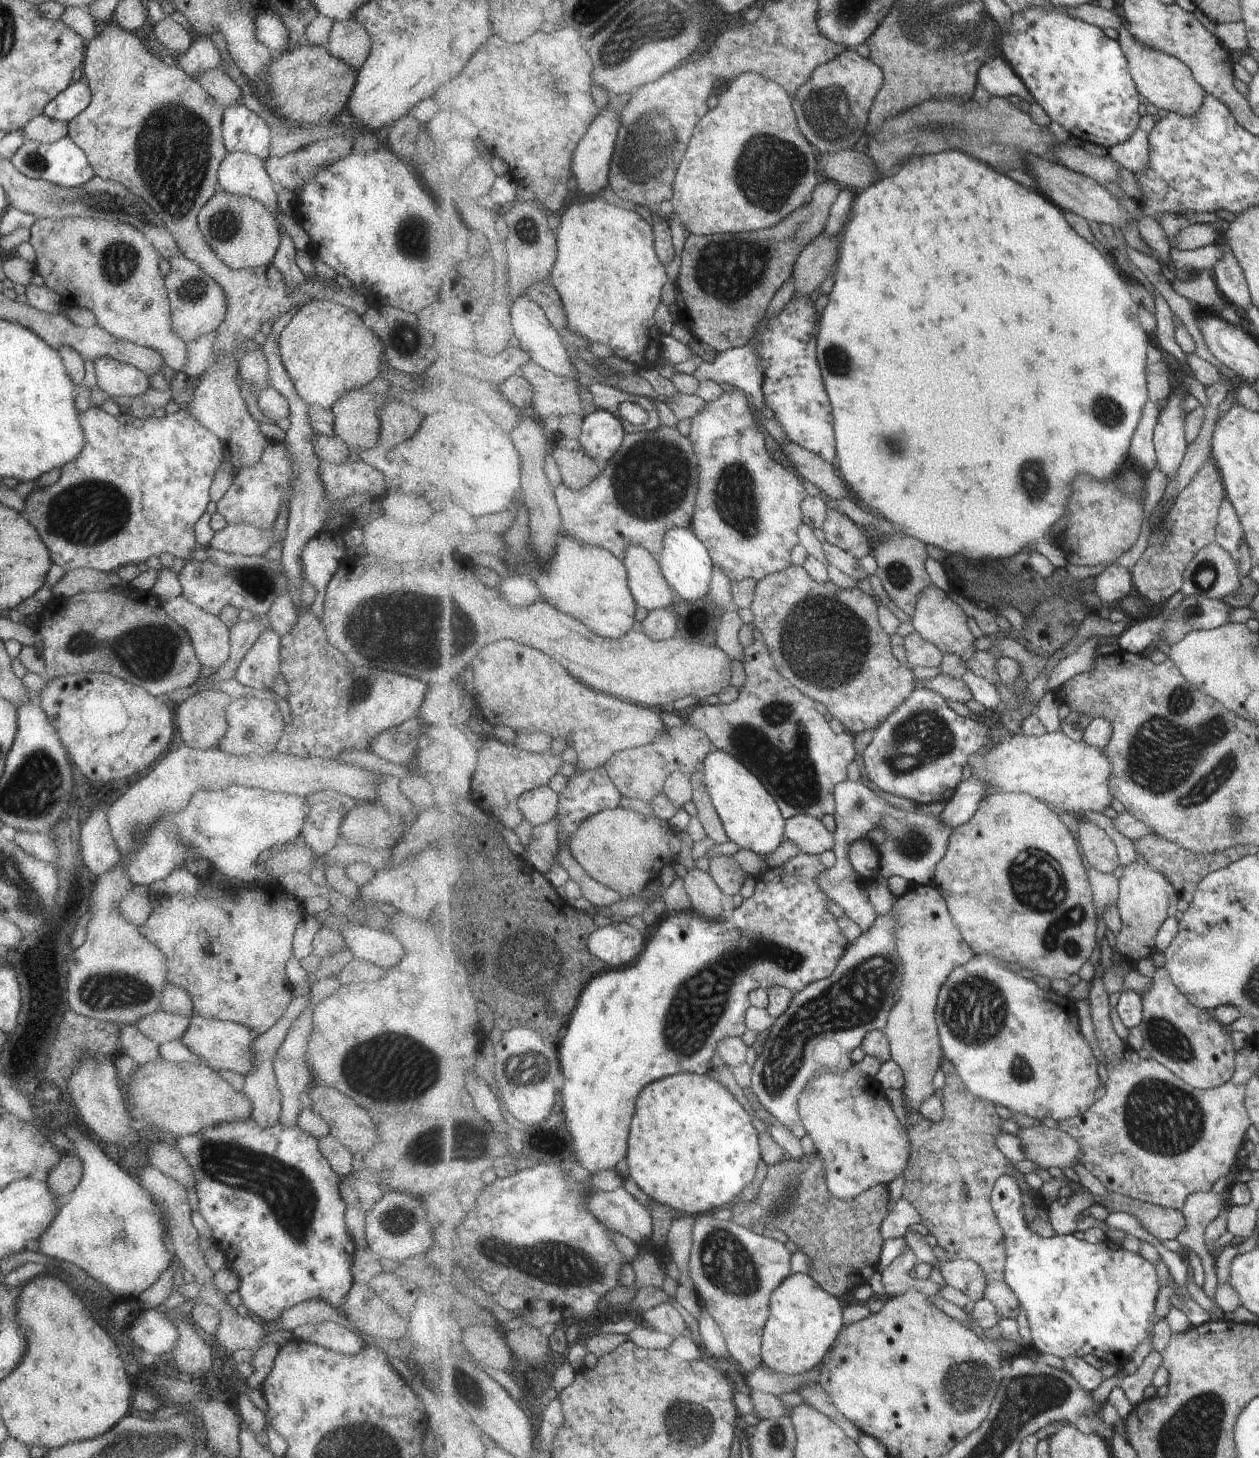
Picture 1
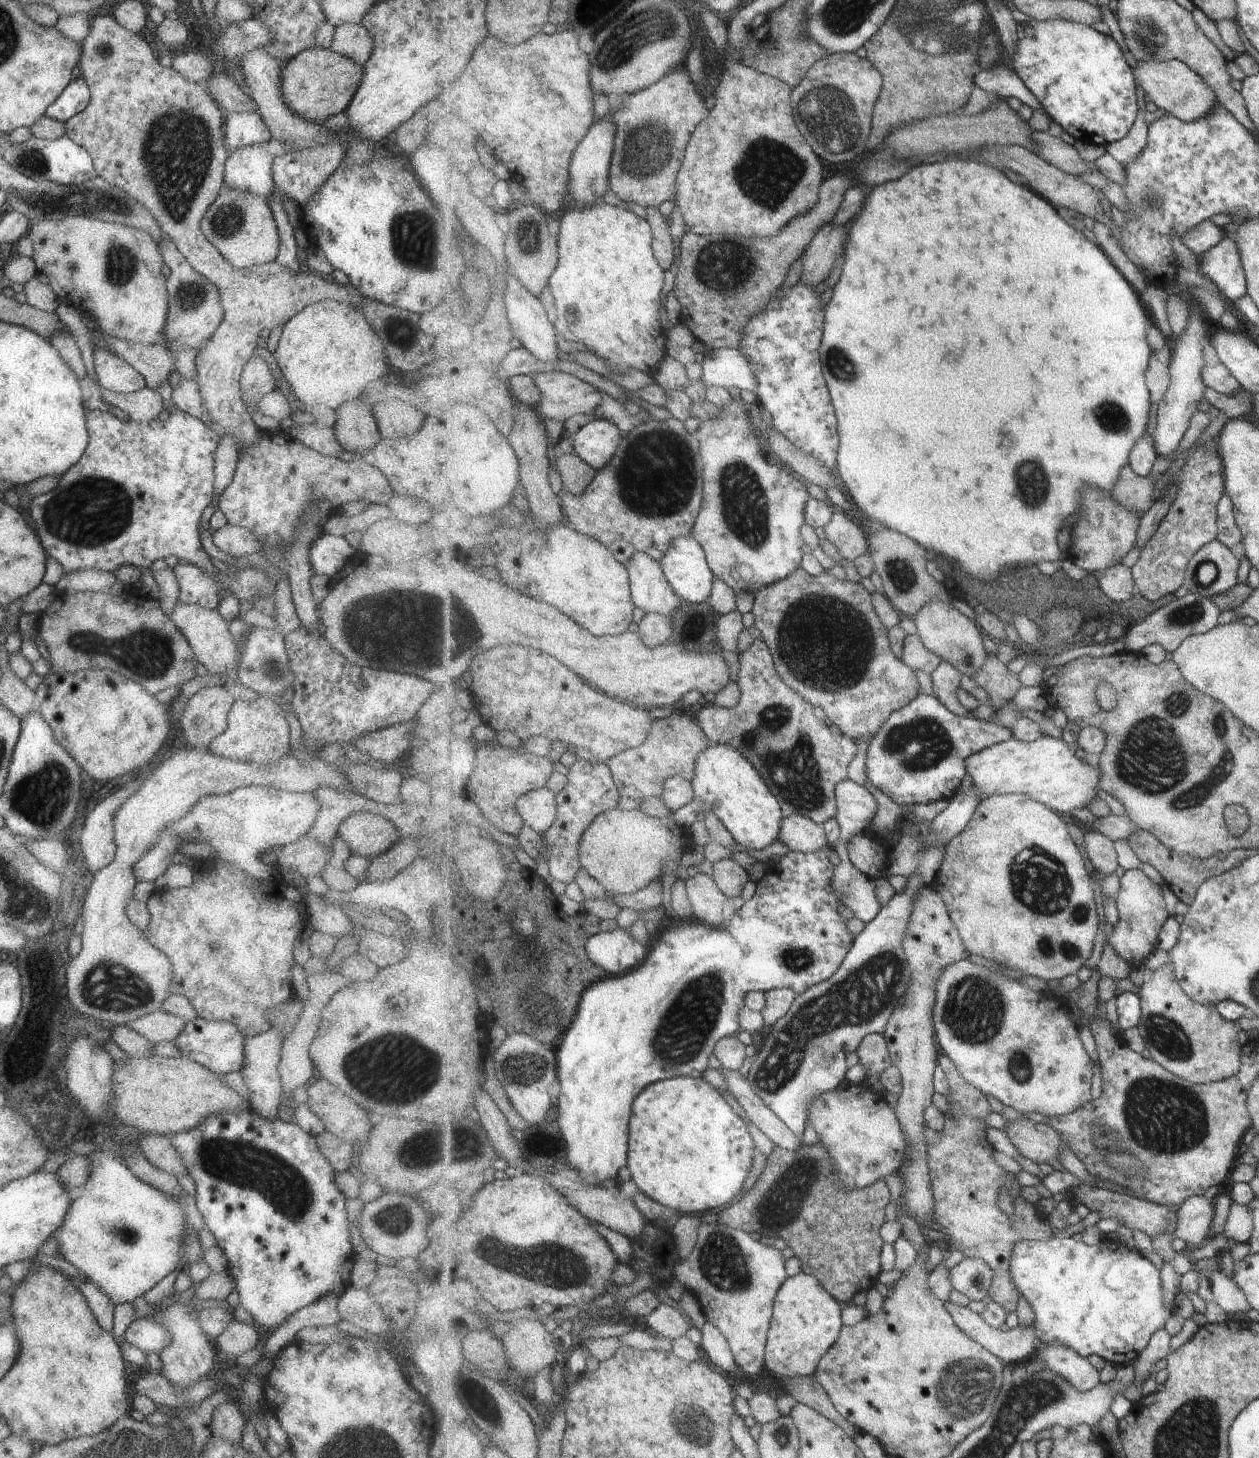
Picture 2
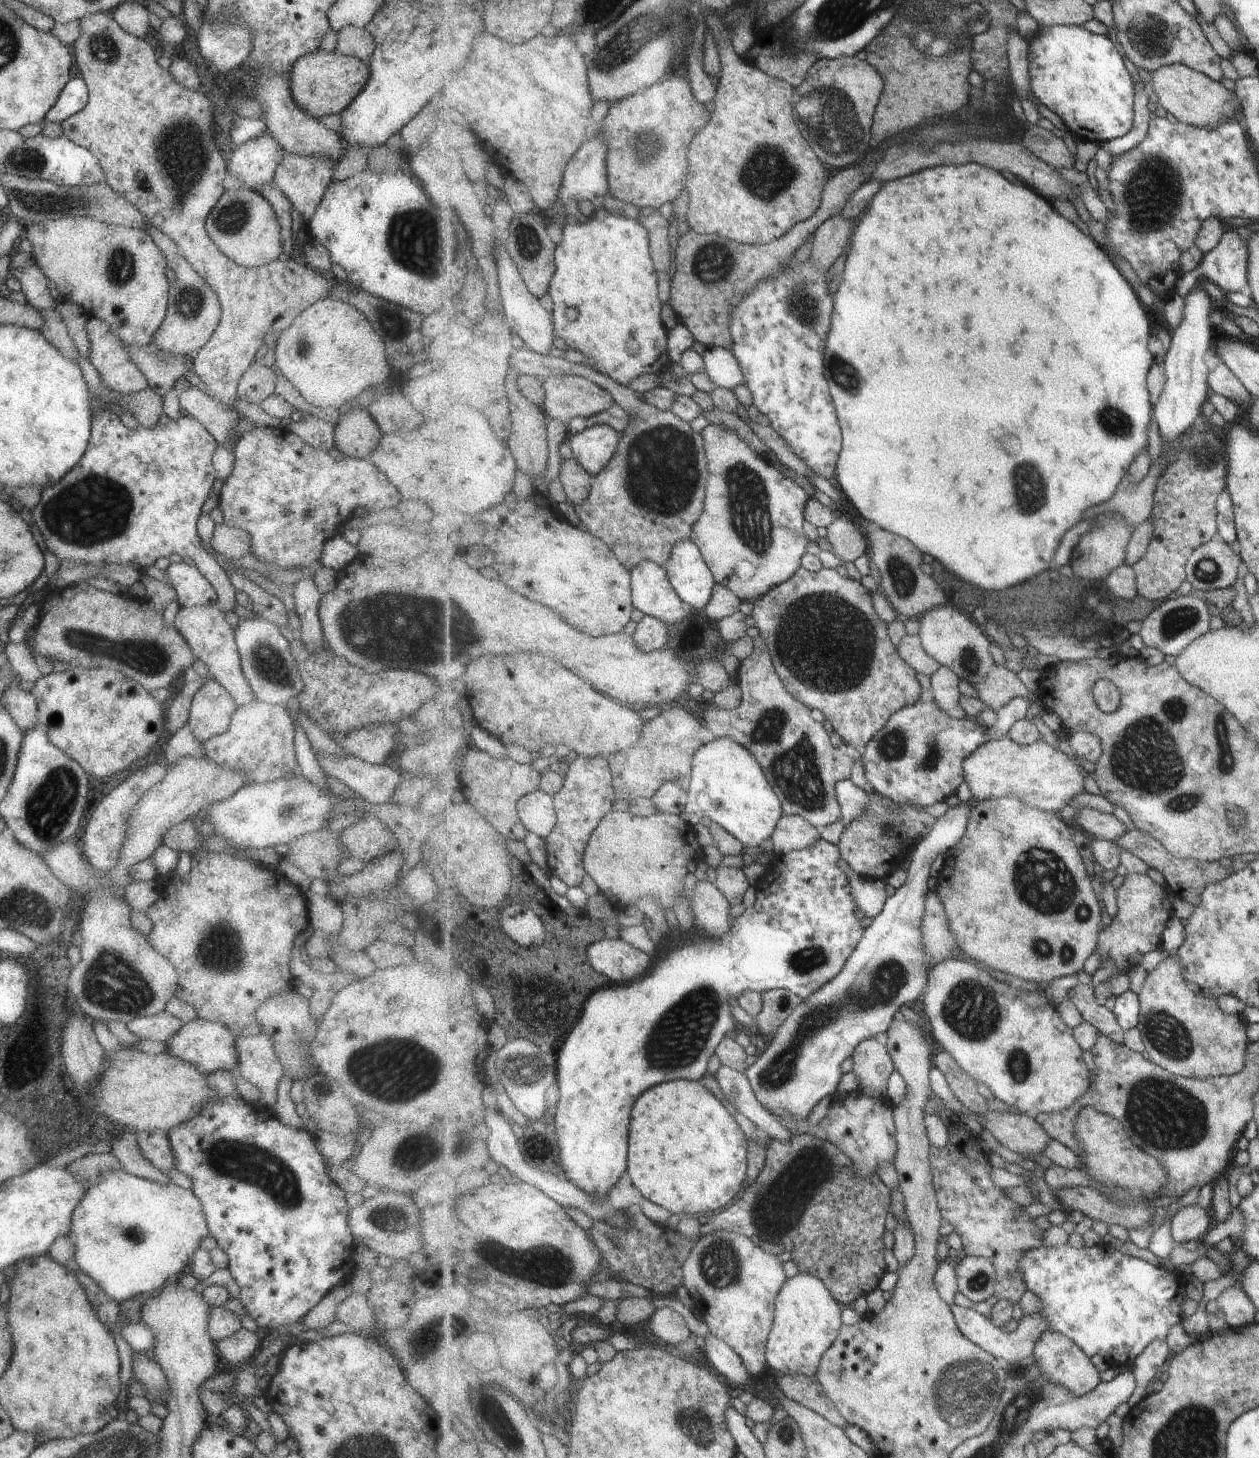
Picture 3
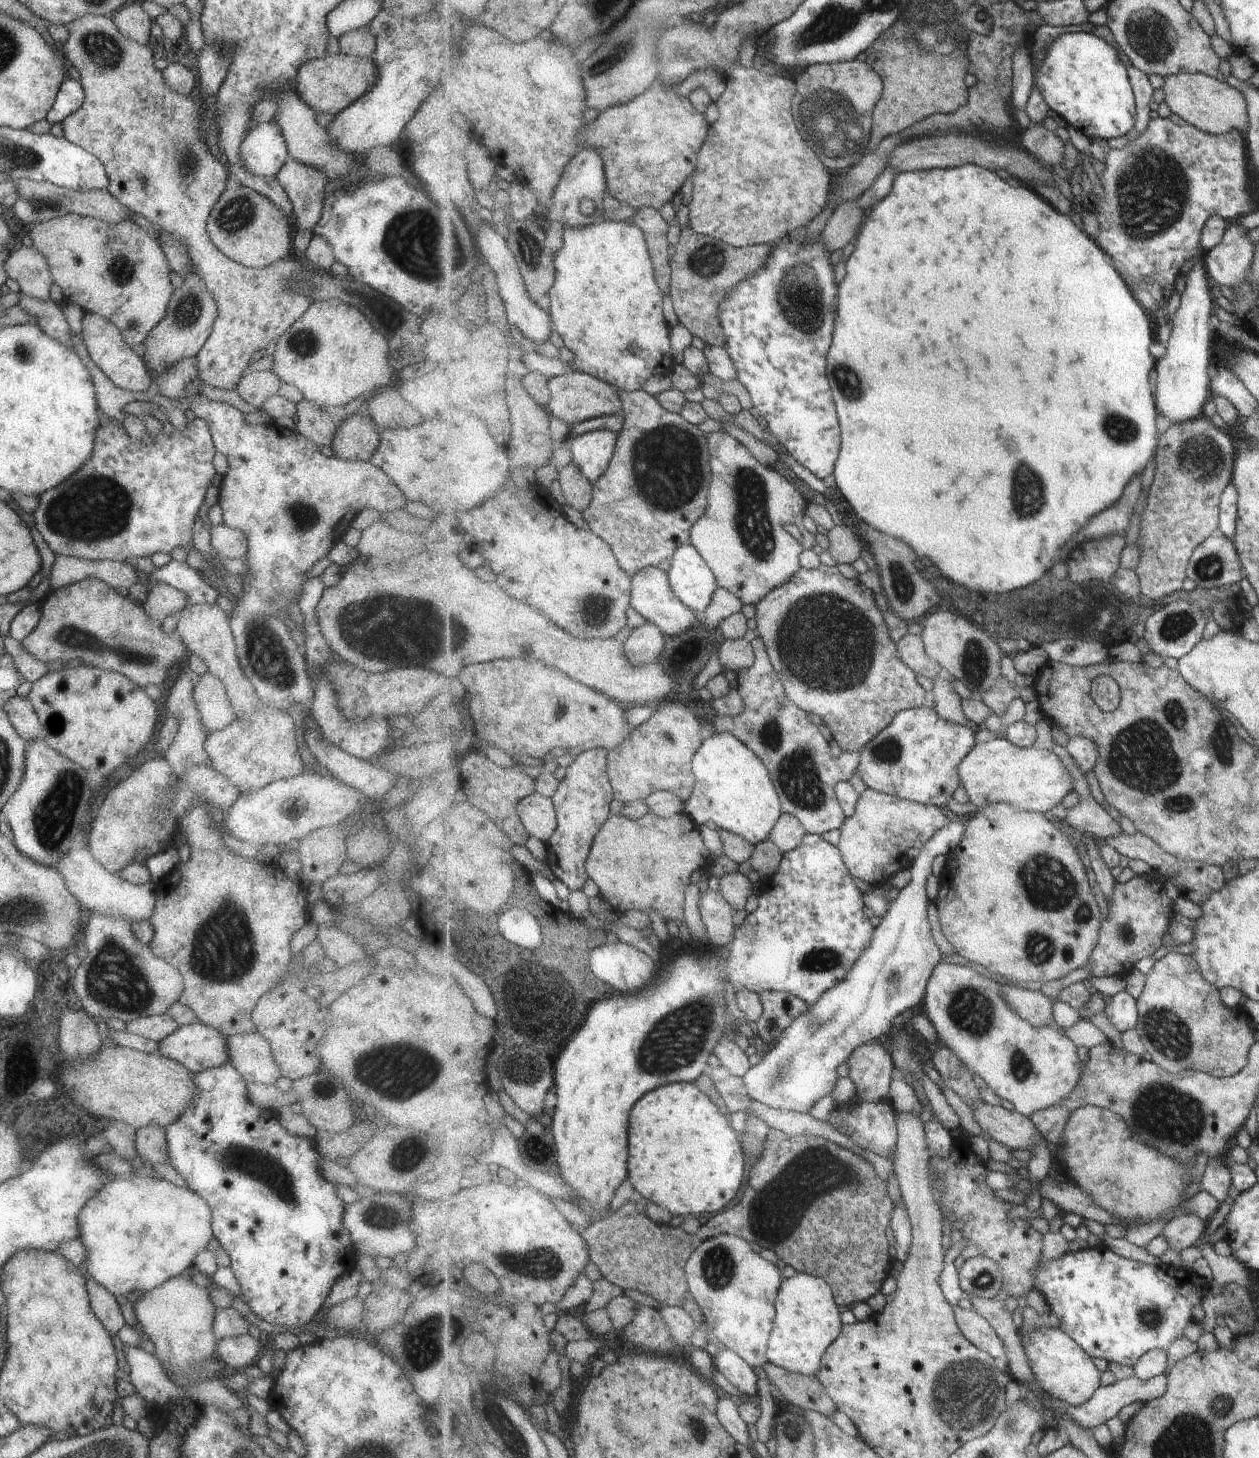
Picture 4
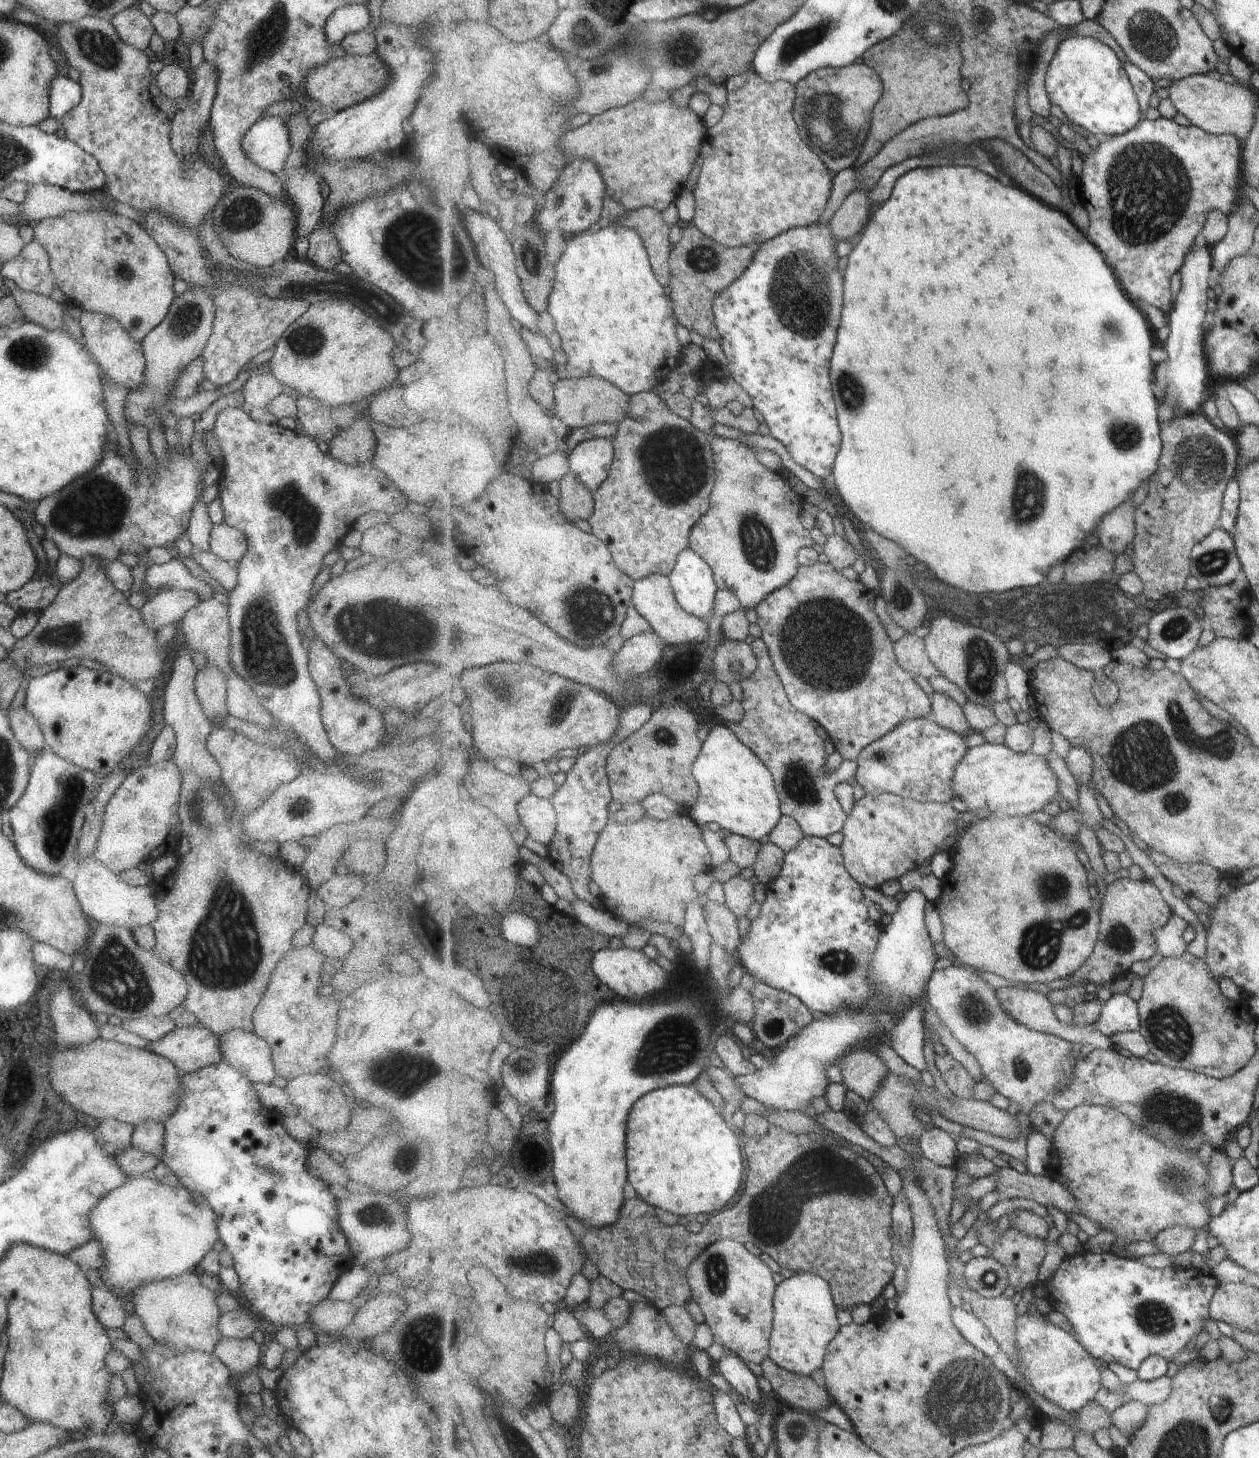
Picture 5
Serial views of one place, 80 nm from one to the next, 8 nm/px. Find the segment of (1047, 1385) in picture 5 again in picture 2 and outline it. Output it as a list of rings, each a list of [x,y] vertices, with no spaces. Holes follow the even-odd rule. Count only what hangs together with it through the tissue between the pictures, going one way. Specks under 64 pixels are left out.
[[[1061,1343],[1036,1347],[1037,1359],[1055,1374],[1068,1380],[1079,1392],[1087,1392],[1099,1386],[1101,1378],[1095,1366],[1074,1348]]]

